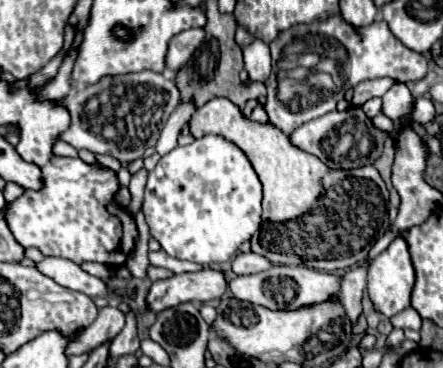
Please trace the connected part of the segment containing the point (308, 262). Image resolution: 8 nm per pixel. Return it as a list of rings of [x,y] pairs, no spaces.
[[[212,98],[202,108],[196,108],[188,126],[194,138],[204,134],[224,136],[244,150],[252,162],[264,188],[264,214],[262,228],[250,242],[252,252],[266,256],[272,264],[306,266],[320,272],[350,268],[362,262],[376,238],[384,234],[388,226],[388,190],[374,166],[332,170],[316,156],[296,148],[280,128],[244,116],[228,98]]]

